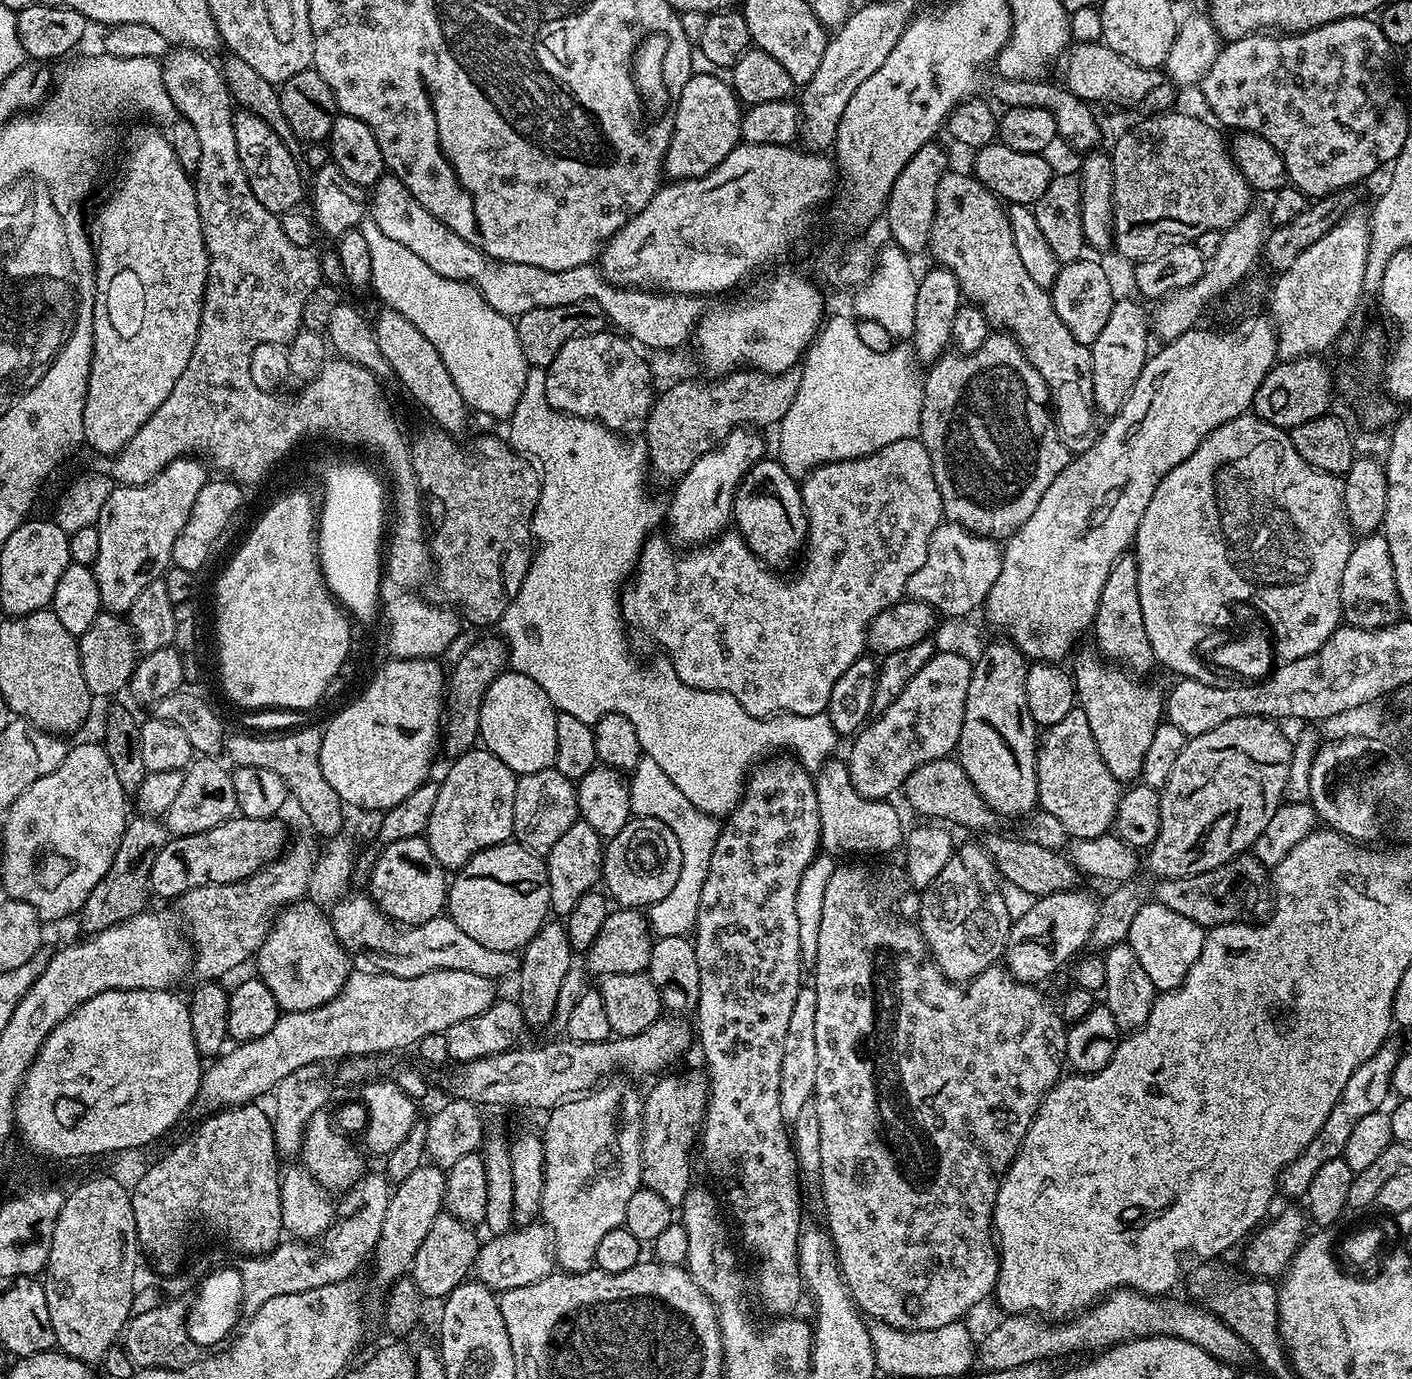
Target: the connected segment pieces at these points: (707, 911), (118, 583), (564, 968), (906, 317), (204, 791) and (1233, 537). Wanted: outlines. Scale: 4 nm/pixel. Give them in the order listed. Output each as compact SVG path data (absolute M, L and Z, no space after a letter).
M776 754L751 769L744 786L744 795L740 797L736 809L728 813L719 829L719 836L710 857L709 870L702 885L702 894L698 903L697 920L694 929L694 943L698 954L698 978L700 979L700 1001L695 1006L694 1032L698 1037L698 1048L704 1051L704 1060L708 1063L708 1105L704 1111L702 1131L698 1136L698 1144L704 1147L704 1164L716 1183L715 1191L722 1201L723 1207L732 1215L736 1228L740 1231L740 1240L748 1247L750 1255L756 1259L756 1296L760 1304L769 1312L769 1317L784 1318L796 1308L802 1296L800 1279L800 1263L798 1262L798 1242L802 1231L800 1224L800 1188L796 1185L798 1167L793 1141L790 1139L790 1128L782 1114L780 1105L780 1083L782 1082L782 1042L786 1042L786 1029L790 1023L790 1013L794 1011L794 1002L798 998L802 981L800 966L802 959L799 944L798 920L798 886L802 882L802 874L816 859L820 847L820 815L818 814L818 798L813 777L803 768L800 761L788 754Z
M181 456L170 462L148 484L113 487L98 521L98 558L94 565L100 606L105 612L127 614L134 598L150 582L161 579L172 564L174 542L194 510L202 486L210 479L205 461Z
M556 920L547 921L538 934L522 949L516 974L520 988L518 1003L524 1023L529 1029L544 1026L546 1028L551 1023L560 985L574 964L572 957L574 951L568 940L566 927Z
M891 242L885 244L885 248L875 257L868 281L855 289L856 297L852 300L851 311L860 320L878 322L878 326L884 327L890 333L893 341L904 342L914 334L914 310L920 281L918 272L912 269L913 257L903 252L897 244Z
M196 758L188 765L184 772L184 781L179 794L170 805L170 810L165 812L162 820L173 837L202 834L206 830L214 830L214 826L222 826L222 822L231 820L238 812L238 798L234 794L232 772L220 765L216 758Z
M1245 414L1218 426L1218 430L1209 434L1202 442L1202 446L1198 446L1198 450L1194 450L1194 454L1190 454L1190 458L1186 458L1186 462L1178 462L1178 466L1174 466L1174 470L1167 472L1162 478L1162 482L1158 482L1158 490L1154 490L1154 498L1150 498L1150 506L1146 506L1146 514L1142 514L1142 522L1138 522L1138 530L1134 541L1134 555L1138 566L1138 602L1142 602L1142 618L1146 621L1146 638L1150 638L1155 663L1157 665L1165 664L1170 671L1177 672L1175 674L1177 677L1206 682L1210 686L1216 686L1216 680L1211 680L1208 683L1208 672L1204 672L1204 668L1200 668L1200 664L1196 664L1196 660L1192 660L1192 644L1196 644L1196 640L1200 640L1200 632L1204 632L1204 628L1208 628L1208 624L1212 624L1212 616L1216 616L1216 612L1220 612L1220 604L1224 604L1224 600L1244 600L1244 596L1252 596L1252 600L1256 600L1256 604L1260 604L1260 608L1264 608L1264 612L1268 612L1268 616L1272 616L1272 624L1276 624L1276 654L1281 661L1297 660L1298 658L1306 658L1306 654L1314 654L1323 646L1326 638L1330 638L1330 634L1334 634L1334 630L1341 627L1340 587L1342 586L1342 570L1346 570L1346 558L1350 558L1353 543L1354 533L1352 527L1348 525L1348 515L1344 512L1344 481L1341 477L1331 476L1307 464L1302 458L1302 454L1298 454L1298 450L1294 450L1291 435L1285 429L1266 422L1261 416Z

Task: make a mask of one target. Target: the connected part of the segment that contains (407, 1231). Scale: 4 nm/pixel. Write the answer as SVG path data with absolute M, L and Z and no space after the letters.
M424 1162L420 1168L402 1183L395 1185L386 1206L386 1219L382 1222L382 1234L376 1243L376 1250L370 1257L370 1266L376 1271L376 1280L383 1286L391 1285L411 1269L414 1254L422 1246L422 1238L430 1231L434 1218L444 1208L445 1169L437 1168L431 1162Z

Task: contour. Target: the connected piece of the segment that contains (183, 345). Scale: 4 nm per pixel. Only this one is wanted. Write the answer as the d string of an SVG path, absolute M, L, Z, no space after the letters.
M140 132L128 140L129 152L125 154L120 164L120 185L104 200L104 205L96 212L96 217L90 220L90 236L94 244L94 263L96 265L96 297L94 298L92 317L92 361L90 362L90 378L86 386L86 402L82 410L82 426L84 427L84 444L94 451L101 452L107 458L115 457L121 452L146 426L146 422L170 398L170 390L174 390L174 382L182 378L182 370L190 363L190 354L194 354L194 342L198 342L198 326L202 322L202 302L204 301L204 287L208 277L208 251L202 234L202 222L198 214L196 201L196 185L193 177L174 158L174 150L170 146L167 135L160 132Z

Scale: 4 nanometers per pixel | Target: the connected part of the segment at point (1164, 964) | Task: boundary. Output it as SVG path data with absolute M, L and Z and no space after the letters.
M1144 902L1130 923L1126 942L1134 950L1134 958L1138 958L1150 982L1154 982L1157 993L1162 993L1180 987L1186 974L1190 974L1190 966L1194 966L1198 954L1202 954L1205 935L1205 929L1190 922L1190 918L1182 918L1182 914L1174 914L1174 910L1166 910L1161 904Z

